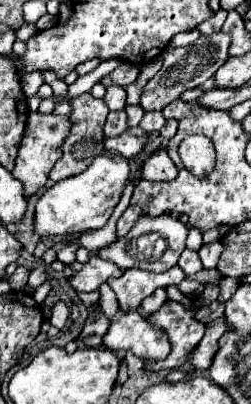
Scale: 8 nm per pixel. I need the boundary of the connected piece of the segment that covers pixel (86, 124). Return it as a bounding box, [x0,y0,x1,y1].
[49,93,109,183]

